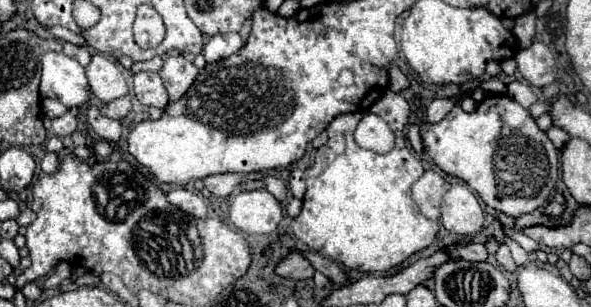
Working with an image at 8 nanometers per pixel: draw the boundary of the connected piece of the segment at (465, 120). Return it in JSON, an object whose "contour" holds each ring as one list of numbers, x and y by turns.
{"contour":[[505,94,487,96,471,114,455,104,441,122,427,126,423,146,445,174,465,180,487,206,511,218,539,208,559,178,557,148,537,128,529,110]]}

